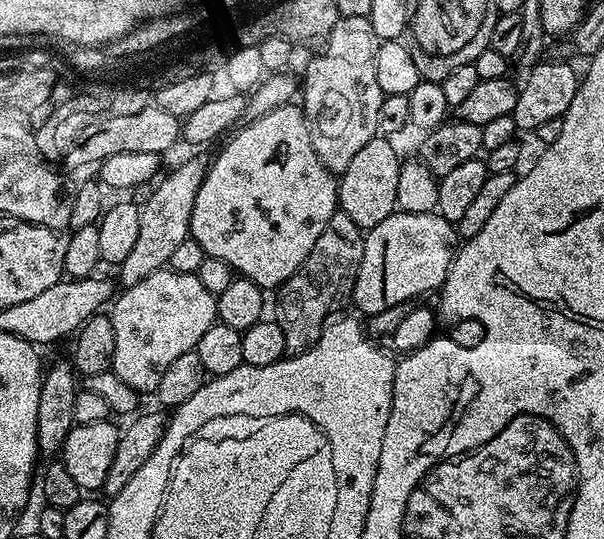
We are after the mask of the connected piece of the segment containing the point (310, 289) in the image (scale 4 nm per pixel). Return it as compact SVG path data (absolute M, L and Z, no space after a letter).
M336 210L305 262L279 286L271 316L281 328L286 355L296 356L311 349L333 312L352 299L365 240L364 231L347 214Z

